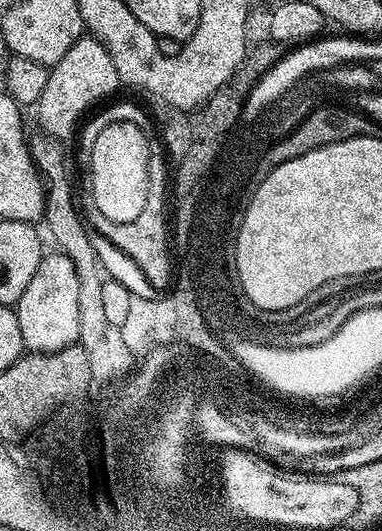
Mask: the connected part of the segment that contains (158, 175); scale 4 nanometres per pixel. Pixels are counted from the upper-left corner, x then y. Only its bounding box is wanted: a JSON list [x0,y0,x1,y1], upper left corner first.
[103,100,171,291]

